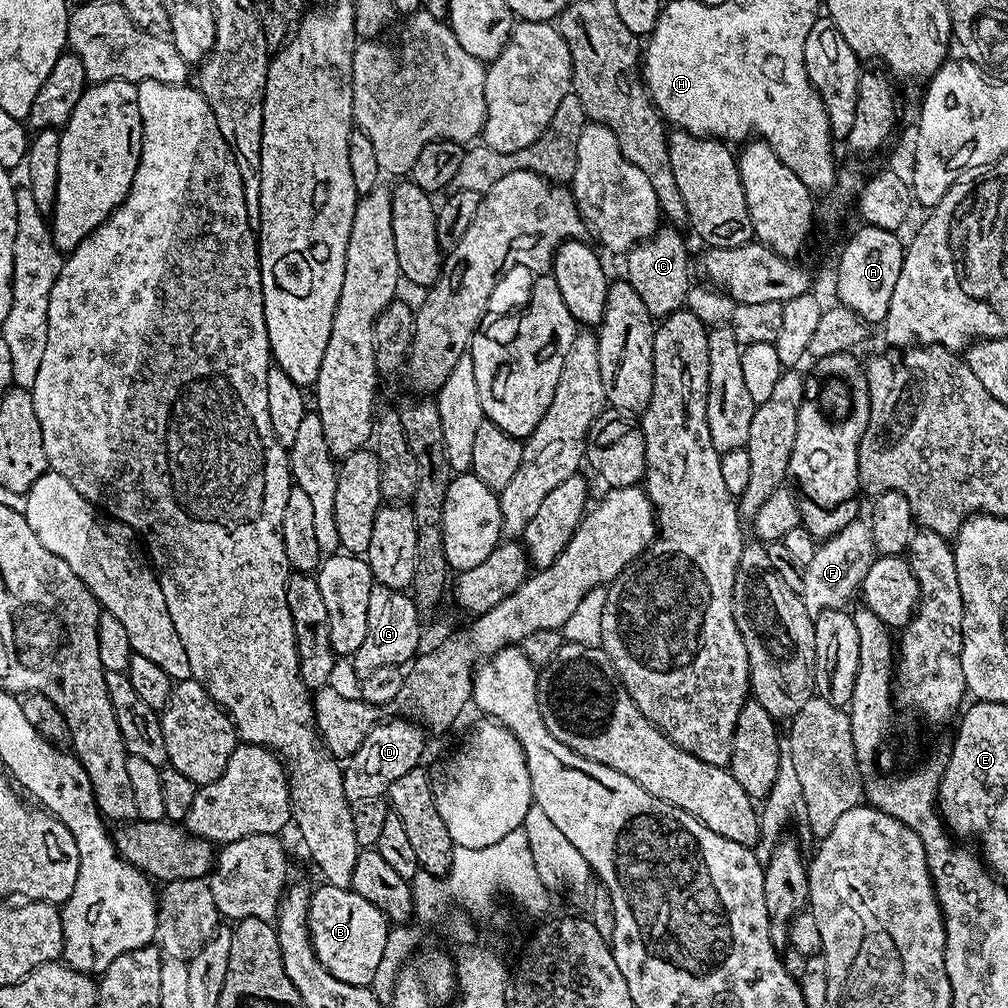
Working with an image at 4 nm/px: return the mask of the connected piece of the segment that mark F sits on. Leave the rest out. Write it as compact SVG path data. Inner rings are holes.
M860 518L851 520L842 530L817 543L814 559L811 560L810 566L802 570L804 581L798 584L798 595L813 618L822 612L847 609L852 595L854 597L857 595L866 570L870 570L877 551L872 541L872 525L865 521L863 524L862 520Z

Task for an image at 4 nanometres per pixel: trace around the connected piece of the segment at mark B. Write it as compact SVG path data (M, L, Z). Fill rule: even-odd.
M321 883L321 888L313 891L310 895L308 907L308 934L312 937L312 949L322 966L334 978L346 982L350 986L369 987L377 973L378 962L381 961L382 950L385 949L386 938L390 929L390 921L378 906L366 902L357 892L351 888L339 888L333 884Z

